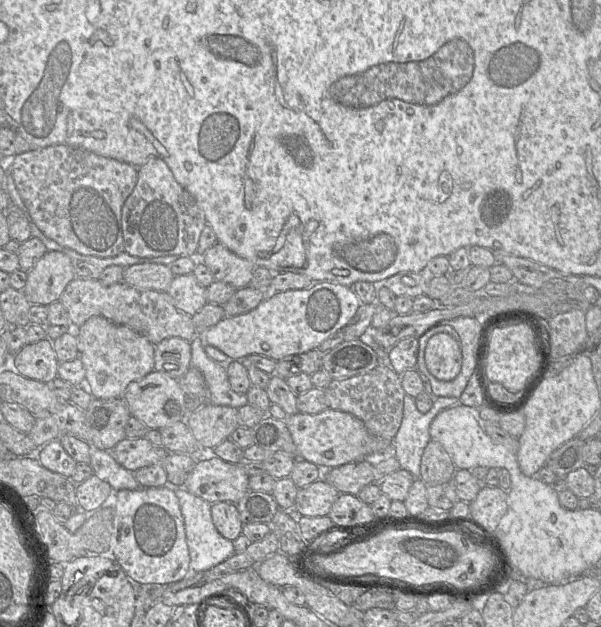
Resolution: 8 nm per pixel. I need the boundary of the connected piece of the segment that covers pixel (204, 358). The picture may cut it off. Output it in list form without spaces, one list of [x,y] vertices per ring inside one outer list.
[[[195,336],[190,341],[190,366],[198,369],[204,376],[210,392],[211,403],[240,408],[248,403],[245,393],[236,393],[232,390],[226,371],[226,363],[211,359],[205,352],[207,344],[201,336]]]

